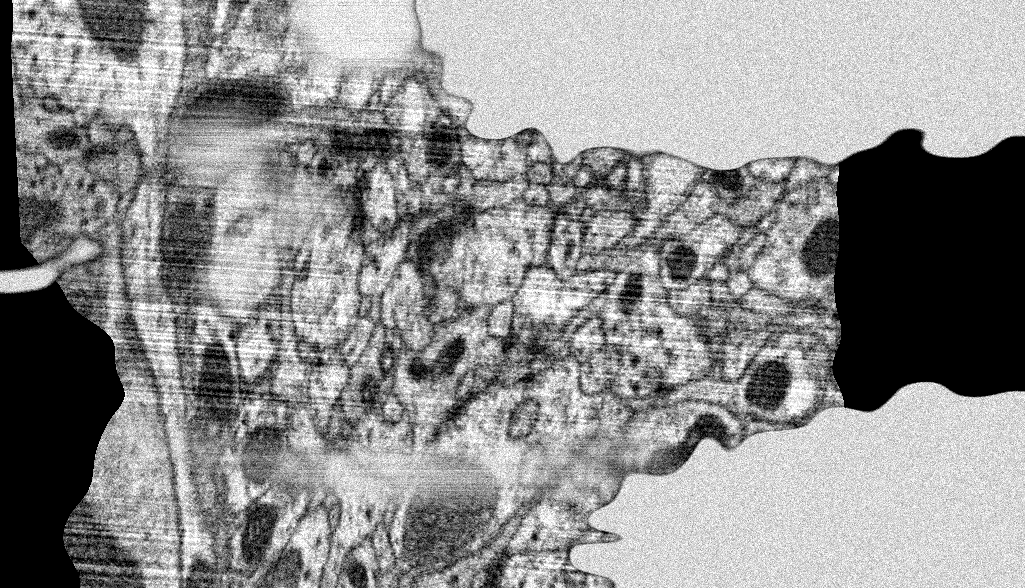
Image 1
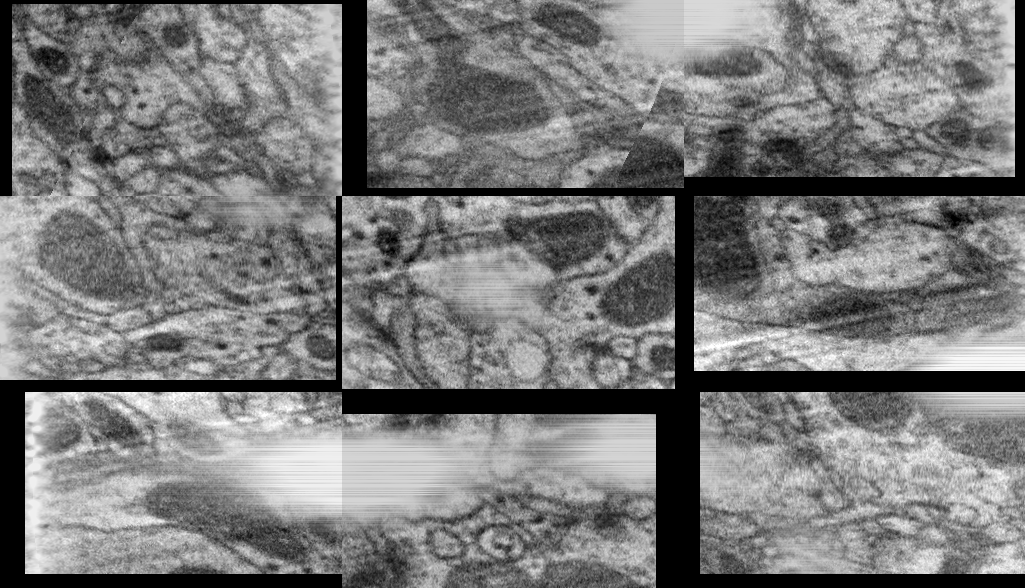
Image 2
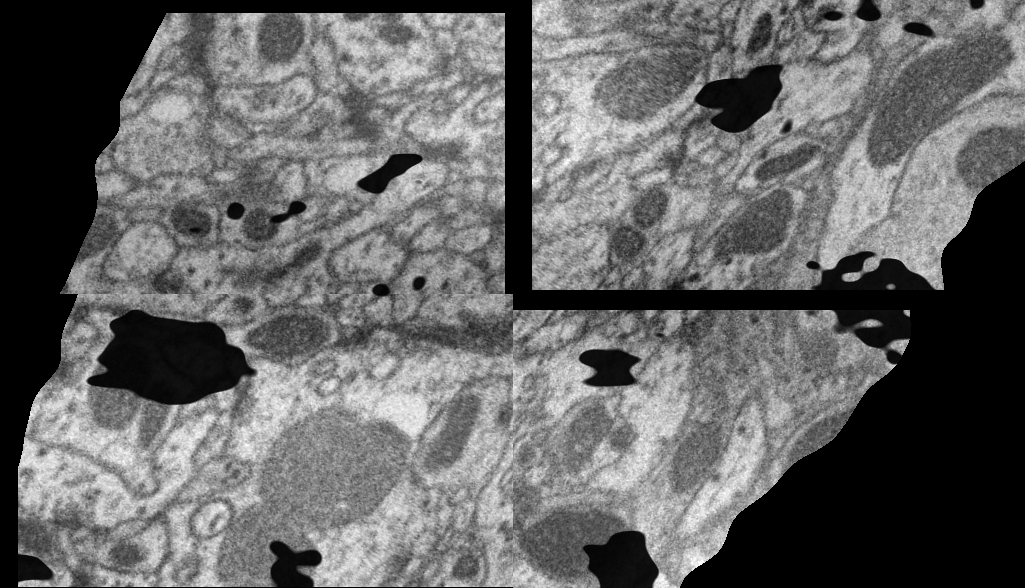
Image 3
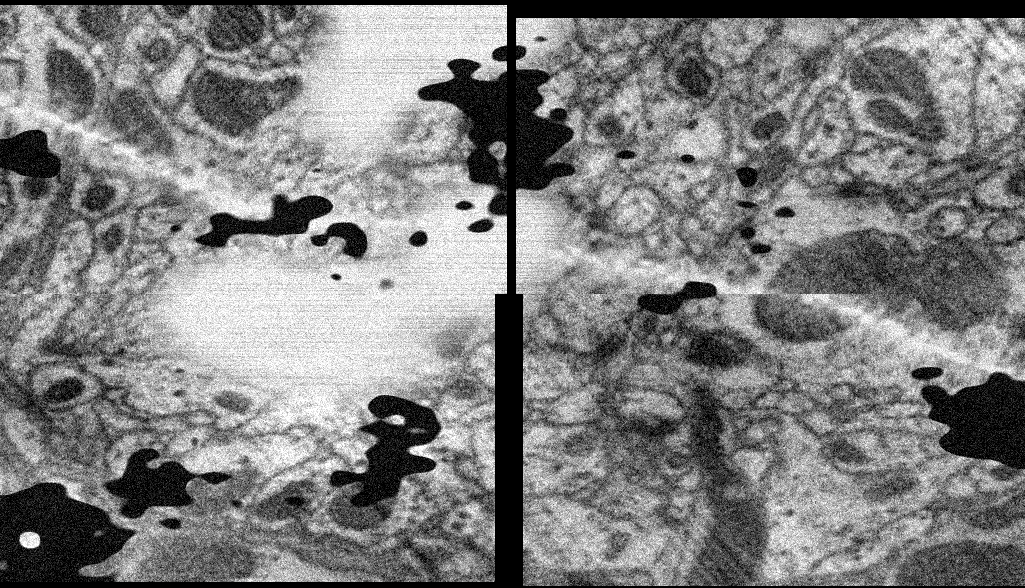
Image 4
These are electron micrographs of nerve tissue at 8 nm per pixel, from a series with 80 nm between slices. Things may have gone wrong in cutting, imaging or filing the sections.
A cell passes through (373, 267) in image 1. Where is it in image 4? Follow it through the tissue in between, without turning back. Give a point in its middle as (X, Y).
(578, 406)

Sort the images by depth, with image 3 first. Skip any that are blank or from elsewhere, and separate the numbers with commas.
3, 2, 4, 1

